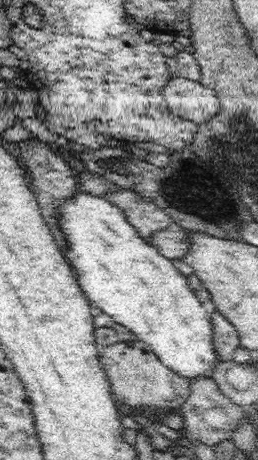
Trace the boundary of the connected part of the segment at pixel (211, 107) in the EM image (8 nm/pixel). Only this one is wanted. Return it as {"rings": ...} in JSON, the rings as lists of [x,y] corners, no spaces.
{"rings":[[[180,75],[170,78],[162,93],[174,115],[198,124],[211,120],[219,108],[220,101],[211,88]]]}

